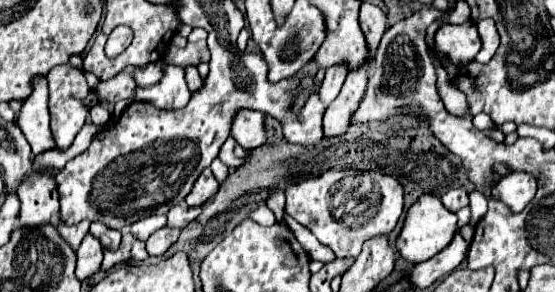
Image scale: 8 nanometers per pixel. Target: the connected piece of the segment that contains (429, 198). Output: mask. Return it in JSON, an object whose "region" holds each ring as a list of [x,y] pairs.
{"region":[[[422,195],[410,209],[408,209],[408,215],[406,215],[406,221],[404,221],[404,227],[398,235],[398,241],[396,241],[396,249],[398,253],[410,261],[410,263],[422,263],[422,261],[428,261],[430,257],[434,257],[436,253],[440,253],[454,237],[454,233],[458,231],[458,217],[456,213],[448,211],[442,201],[434,195]]]}

